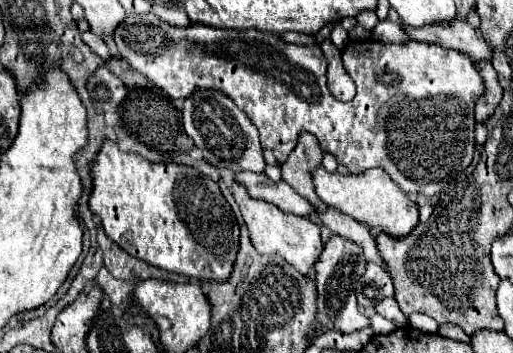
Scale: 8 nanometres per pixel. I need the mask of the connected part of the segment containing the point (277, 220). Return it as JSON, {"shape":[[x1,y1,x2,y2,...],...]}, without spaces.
{"shape":[[233,183,231,189,233,189,233,197,235,197,235,201,241,209,241,215,243,215,243,221,247,225,253,247,259,253,277,253,277,255,281,255,295,269,299,269,303,275,307,275,313,269,319,253,323,251,319,227,315,223,311,223,309,219,305,219,305,217,287,215,287,213,279,211,279,207,275,207,273,203,265,203,261,199,251,199,251,195,247,195,247,187,243,187,241,183]]}

